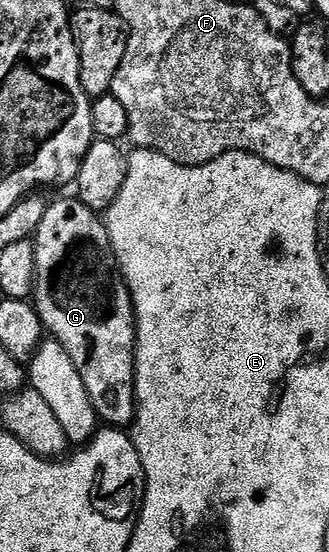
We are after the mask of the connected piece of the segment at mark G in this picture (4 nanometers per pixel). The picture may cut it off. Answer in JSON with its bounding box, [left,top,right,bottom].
[34,196,136,427]

